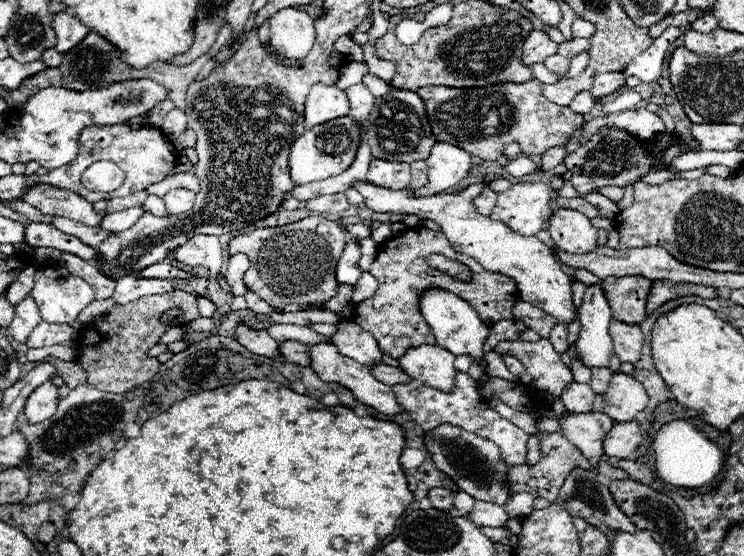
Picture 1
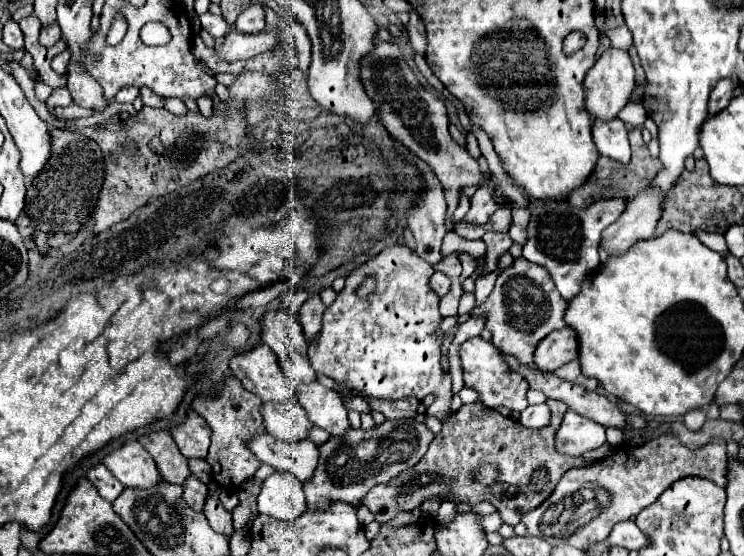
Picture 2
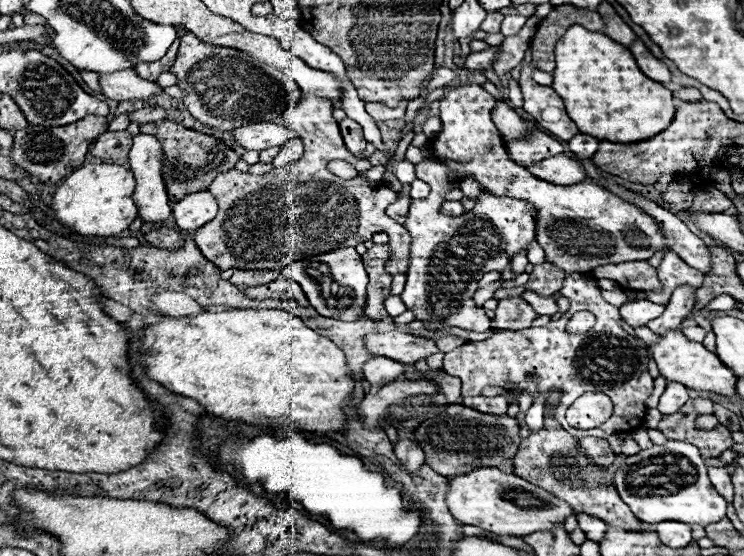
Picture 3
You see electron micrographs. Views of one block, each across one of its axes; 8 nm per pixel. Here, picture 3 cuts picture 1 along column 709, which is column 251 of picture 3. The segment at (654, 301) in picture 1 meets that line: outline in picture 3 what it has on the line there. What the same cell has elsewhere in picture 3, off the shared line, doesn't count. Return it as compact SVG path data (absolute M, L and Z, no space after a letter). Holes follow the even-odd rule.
M280 276L278 280L274 280L270 284L242 288L242 292L246 296L252 296L254 300L266 300L266 298L274 298L274 300L296 300L300 306L310 306L308 304L308 298L304 296L302 288L300 288L300 284L296 284L294 280L288 280L286 276Z

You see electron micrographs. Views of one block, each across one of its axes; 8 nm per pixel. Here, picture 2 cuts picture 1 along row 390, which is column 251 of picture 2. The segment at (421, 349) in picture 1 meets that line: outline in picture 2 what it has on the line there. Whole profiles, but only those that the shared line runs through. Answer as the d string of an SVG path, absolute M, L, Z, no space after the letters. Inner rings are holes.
M264 432L264 436L258 434L250 442L250 448L260 462L270 464L274 470L296 476L296 480L300 480L302 484L312 478L312 472L316 470L320 458L314 442L302 440L300 444L286 444L280 440L272 440L268 432Z

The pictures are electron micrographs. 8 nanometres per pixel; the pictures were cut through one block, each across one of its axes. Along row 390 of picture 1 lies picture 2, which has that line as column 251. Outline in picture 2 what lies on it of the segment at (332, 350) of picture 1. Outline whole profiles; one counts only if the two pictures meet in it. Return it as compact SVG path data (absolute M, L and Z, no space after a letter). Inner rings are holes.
M258 344L254 350L238 354L230 360L234 376L242 386L256 394L262 402L294 402L296 388L294 382L280 372L280 364L272 350L264 344Z

